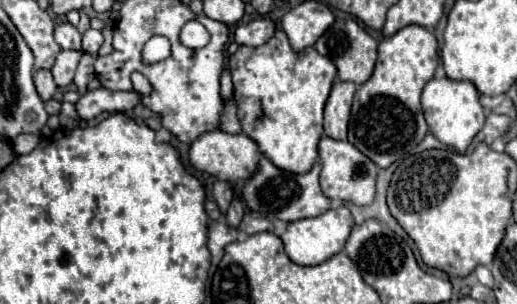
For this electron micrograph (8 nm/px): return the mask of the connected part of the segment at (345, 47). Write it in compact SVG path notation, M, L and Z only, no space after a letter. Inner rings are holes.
M337 18L331 28L315 42L315 50L321 56L327 56L337 66L341 80L349 80L355 84L363 84L369 80L377 60L377 42L353 18Z

